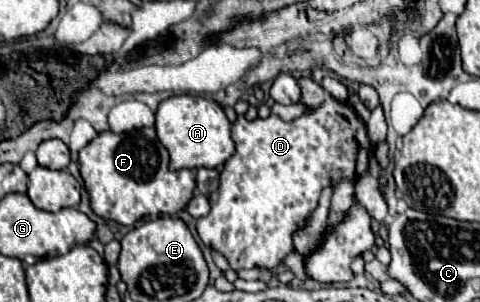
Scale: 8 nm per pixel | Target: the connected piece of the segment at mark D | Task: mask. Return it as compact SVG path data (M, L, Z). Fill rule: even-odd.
M300 78L298 82L302 86L302 104L312 108L304 116L292 122L284 122L274 114L256 120L246 120L244 114L236 118L236 122L232 124L236 154L226 162L220 174L220 188L210 194L210 214L196 220L200 240L208 248L218 250L230 262L232 270L254 266L276 268L278 264L282 264L282 260L294 250L294 232L306 224L306 220L318 206L322 188L330 182L336 184L340 178L356 180L362 172L366 172L368 160L374 152L374 146L366 136L366 126L356 116L354 108L332 98L330 92L326 92L312 78Z

